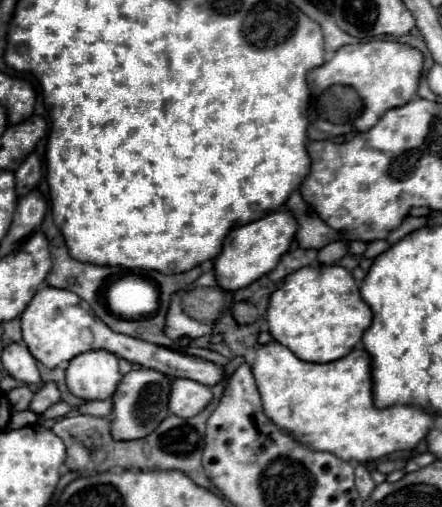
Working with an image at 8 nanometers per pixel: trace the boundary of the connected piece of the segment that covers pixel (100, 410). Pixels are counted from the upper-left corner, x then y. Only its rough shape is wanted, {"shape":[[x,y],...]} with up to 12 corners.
{"shape":[[111,399],[87,401],[77,411],[109,417]]}

